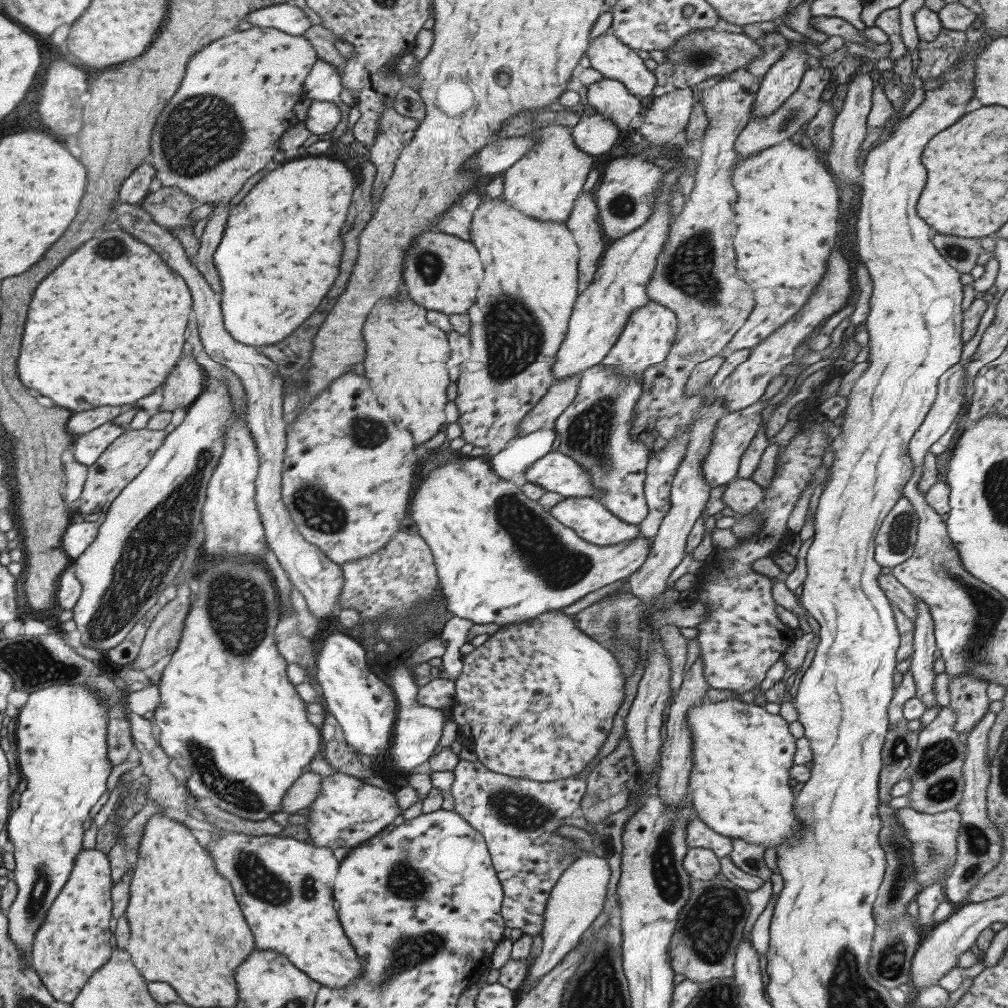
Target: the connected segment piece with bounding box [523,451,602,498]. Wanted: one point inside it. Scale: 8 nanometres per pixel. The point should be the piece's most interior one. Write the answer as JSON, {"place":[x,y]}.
{"place":[555,472]}

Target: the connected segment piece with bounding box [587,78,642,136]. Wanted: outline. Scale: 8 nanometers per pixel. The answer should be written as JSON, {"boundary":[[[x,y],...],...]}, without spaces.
{"boundary":[[[602,79],[587,86],[589,104],[610,117],[619,128],[619,136],[640,114],[640,98],[630,94],[625,84],[612,79]]]}

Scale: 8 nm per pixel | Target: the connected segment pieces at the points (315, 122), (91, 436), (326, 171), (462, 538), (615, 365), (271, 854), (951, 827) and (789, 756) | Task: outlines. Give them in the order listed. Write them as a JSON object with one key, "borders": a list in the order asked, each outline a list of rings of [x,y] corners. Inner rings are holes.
{"borders":[[[[312,100],[307,118],[302,122],[312,134],[326,134],[333,131],[342,120],[340,107],[335,102]]],[[[102,424],[98,429],[87,434],[74,437],[74,458],[83,465],[94,464],[98,457],[117,440],[129,427],[112,424]]],[[[313,156],[292,160],[266,174],[230,212],[224,238],[214,252],[214,264],[222,280],[223,325],[236,342],[256,348],[276,344],[296,330],[320,304],[338,276],[342,258],[340,230],[352,204],[354,182],[340,161]]],[[[456,454],[446,461],[446,464],[436,466],[436,468],[428,472],[425,478],[415,483],[415,489],[414,494],[412,494],[412,502],[409,505],[408,520],[414,520],[419,535],[431,548],[439,578],[439,591],[444,600],[443,606],[448,612],[452,612],[454,617],[472,620],[473,624],[490,624],[493,622],[499,626],[510,625],[515,622],[535,619],[539,614],[547,613],[551,610],[570,606],[570,604],[574,604],[574,602],[580,600],[580,598],[584,598],[586,594],[590,594],[594,590],[600,590],[600,588],[604,588],[608,584],[614,584],[617,580],[628,578],[629,575],[635,573],[644,564],[645,559],[648,558],[652,550],[653,538],[644,536],[610,546],[596,546],[590,542],[586,542],[576,534],[575,530],[558,522],[551,515],[551,512],[545,510],[537,501],[526,497],[520,486],[516,486],[516,484],[509,481],[509,474],[506,478],[499,477],[492,470],[491,464],[481,457]]],[[[650,299],[647,305],[631,312],[623,333],[610,349],[610,353],[602,360],[600,366],[610,366],[614,374],[620,374],[624,380],[643,376],[650,366],[658,365],[667,358],[677,333],[677,316],[659,302]]],[[[224,830],[220,838],[212,834],[206,850],[212,856],[216,872],[234,888],[236,902],[256,938],[256,948],[283,954],[296,969],[322,987],[348,987],[352,981],[357,980],[356,977],[362,973],[362,963],[338,918],[333,887],[340,862],[330,848],[314,847],[308,840],[302,841],[294,837],[256,837]]],[[[910,807],[895,810],[895,821],[906,832],[906,839],[912,845],[912,858],[916,869],[916,881],[920,889],[928,886],[936,877],[940,877],[946,869],[952,867],[957,860],[956,840],[958,840],[959,826],[961,823],[960,813],[953,808],[938,814],[926,814],[918,812]]],[[[728,698],[717,703],[700,703],[693,706],[687,712],[687,727],[691,732],[692,739],[692,760],[693,767],[689,774],[689,790],[691,790],[691,804],[698,813],[698,818],[702,822],[705,822],[712,830],[715,830],[717,834],[726,836],[730,839],[740,838],[744,842],[750,842],[754,846],[764,846],[765,849],[778,851],[780,846],[788,844],[788,846],[794,846],[800,836],[802,836],[801,830],[803,824],[796,818],[794,811],[794,792],[790,787],[790,770],[794,766],[794,755],[796,752],[796,739],[792,737],[790,730],[788,729],[789,722],[786,722],[780,715],[770,714],[756,703],[749,703],[740,700],[740,698]]]]}

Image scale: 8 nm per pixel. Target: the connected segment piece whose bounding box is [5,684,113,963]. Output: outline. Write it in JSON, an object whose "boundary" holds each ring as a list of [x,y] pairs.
{"boundary":[[[58,684],[52,685],[34,692],[29,693],[29,699],[26,704],[19,710],[17,715],[17,721],[14,725],[16,733],[16,746],[18,751],[19,773],[21,778],[25,778],[26,789],[20,794],[18,809],[11,811],[6,830],[8,832],[8,839],[14,845],[14,858],[16,859],[16,869],[14,871],[14,883],[17,887],[17,896],[14,900],[14,904],[8,908],[8,912],[5,914],[8,920],[8,936],[11,941],[19,948],[23,950],[23,958],[27,958],[31,963],[31,948],[34,942],[34,937],[38,929],[44,924],[44,919],[48,915],[48,910],[52,907],[52,902],[58,897],[60,891],[66,885],[68,878],[74,868],[74,862],[83,850],[83,835],[85,830],[82,827],[84,820],[89,817],[90,809],[98,800],[100,796],[107,790],[106,782],[111,780],[110,772],[112,772],[113,766],[108,760],[108,745],[107,745],[107,724],[109,713],[106,705],[103,704],[101,696],[97,693],[95,688],[87,686],[87,684]]]}

